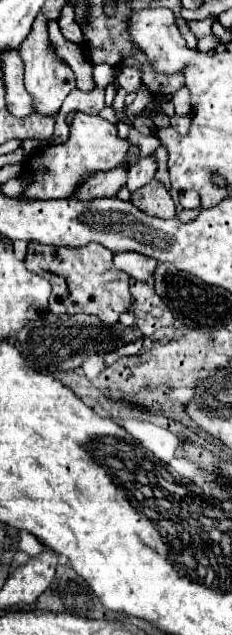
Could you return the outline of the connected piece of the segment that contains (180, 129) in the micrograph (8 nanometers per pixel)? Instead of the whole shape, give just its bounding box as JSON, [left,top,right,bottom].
[170,115,191,134]

